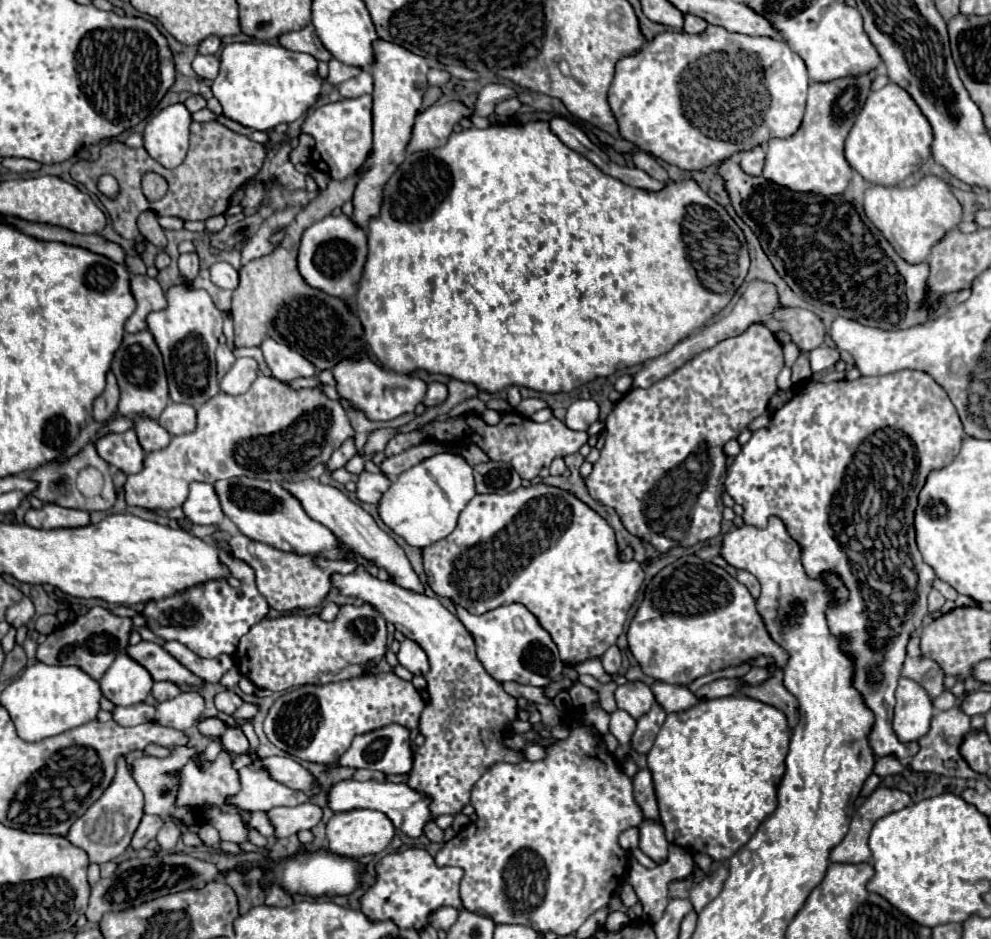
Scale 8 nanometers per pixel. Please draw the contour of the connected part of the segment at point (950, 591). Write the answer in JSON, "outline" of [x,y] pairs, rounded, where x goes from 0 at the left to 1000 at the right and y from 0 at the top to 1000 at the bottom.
{"outline":[[[942,618],[942,626],[955,637],[955,639],[965,639],[965,635],[967,635],[967,630],[957,622],[957,620],[951,620],[951,618]]]}

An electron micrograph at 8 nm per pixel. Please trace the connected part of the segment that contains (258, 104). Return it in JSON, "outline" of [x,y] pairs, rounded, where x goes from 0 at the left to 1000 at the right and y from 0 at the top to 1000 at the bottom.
{"outline":[[[236,45],[228,47],[224,58],[222,58],[222,77],[214,87],[214,98],[220,104],[220,109],[226,115],[226,124],[248,134],[256,136],[262,141],[274,138],[283,130],[297,130],[301,128],[321,104],[325,92],[325,83],[319,77],[319,62],[311,58],[303,58],[303,64],[299,62],[297,55],[285,51],[285,49],[274,49],[274,47],[246,47],[246,45]]]}

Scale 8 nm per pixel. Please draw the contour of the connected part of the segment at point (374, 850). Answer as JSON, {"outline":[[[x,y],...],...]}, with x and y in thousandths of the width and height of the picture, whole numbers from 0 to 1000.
{"outline":[[[353,863],[353,865],[341,865],[333,871],[329,878],[329,890],[333,899],[333,907],[349,914],[361,916],[363,912],[381,909],[385,907],[394,895],[398,892],[398,878],[394,871],[381,863]]]}

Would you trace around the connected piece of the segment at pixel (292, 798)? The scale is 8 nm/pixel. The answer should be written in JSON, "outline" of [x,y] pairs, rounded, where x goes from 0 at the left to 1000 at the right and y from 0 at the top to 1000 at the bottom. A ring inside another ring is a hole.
{"outline":[[[244,818],[242,822],[242,843],[238,848],[230,848],[230,856],[242,860],[246,865],[272,863],[276,858],[303,858],[311,854],[309,843],[295,841],[283,833],[270,829],[266,820],[256,822],[252,818]]]}

